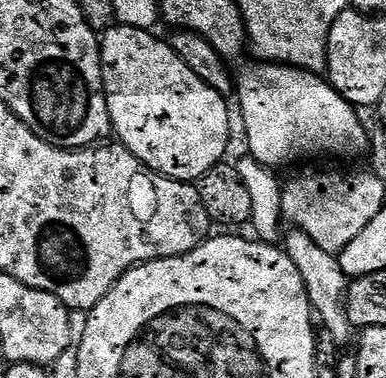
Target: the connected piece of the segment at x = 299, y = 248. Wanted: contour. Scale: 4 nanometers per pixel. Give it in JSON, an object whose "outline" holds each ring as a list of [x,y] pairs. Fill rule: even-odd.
{"outline":[[[291,230],[285,236],[285,251],[293,258],[293,266],[301,270],[301,278],[305,282],[307,297],[311,303],[312,313],[323,325],[322,331],[333,334],[336,345],[343,346],[351,340],[353,325],[347,313],[347,289],[349,278],[343,273],[340,257],[333,252],[321,250],[313,238],[298,230]],[[287,240],[287,244],[286,244]]]}

